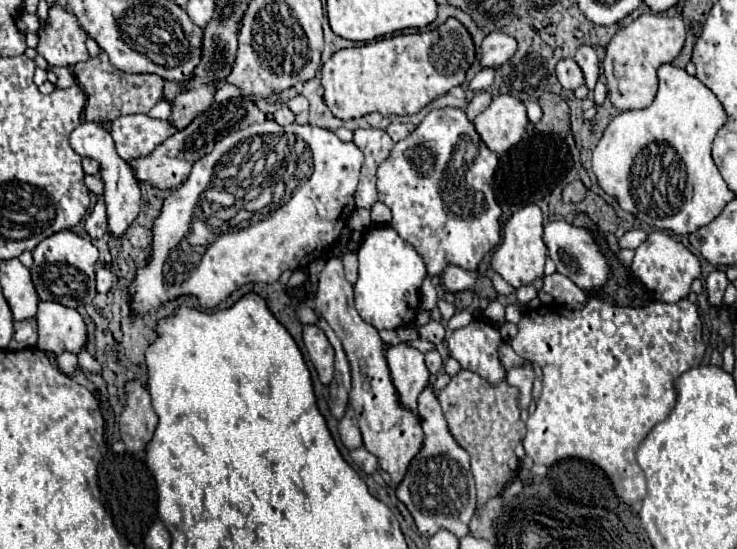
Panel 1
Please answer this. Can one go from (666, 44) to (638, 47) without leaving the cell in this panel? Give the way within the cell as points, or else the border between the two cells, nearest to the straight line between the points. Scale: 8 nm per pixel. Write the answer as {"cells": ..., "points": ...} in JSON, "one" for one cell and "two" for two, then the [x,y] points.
{"cells":"one","points":[[665,47],[652,48]]}

